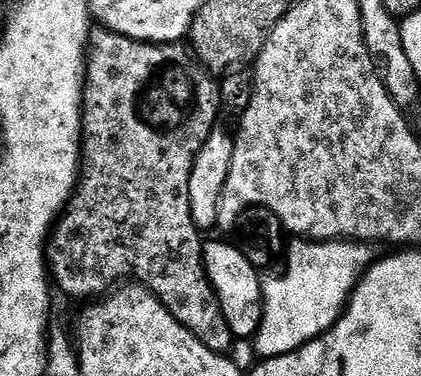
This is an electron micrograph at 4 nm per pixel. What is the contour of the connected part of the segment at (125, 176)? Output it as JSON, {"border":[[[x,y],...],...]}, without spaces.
{"border":[[[105,27],[91,28],[84,78],[84,96],[82,98],[80,180],[69,205],[64,210],[64,216],[57,222],[53,231],[58,234],[58,237],[62,237],[62,245],[70,245],[70,241],[74,241],[74,245],[70,245],[70,249],[78,249],[78,253],[86,253],[86,249],[98,249],[98,257],[114,257],[114,245],[122,245],[122,249],[126,249],[126,253],[118,253],[118,257],[126,257],[126,265],[138,265],[138,269],[142,269],[142,273],[146,273],[146,279],[142,284],[153,293],[157,293],[169,306],[174,317],[197,334],[209,349],[226,355],[231,352],[229,350],[230,344],[235,344],[236,338],[234,332],[228,327],[228,319],[224,319],[220,299],[206,273],[206,264],[202,258],[204,237],[197,223],[192,219],[192,211],[190,210],[190,172],[194,166],[190,161],[192,151],[190,151],[190,145],[188,147],[184,145],[178,149],[174,145],[168,145],[168,147],[160,145],[160,141],[158,141],[158,137],[176,137],[178,133],[182,135],[182,131],[194,131],[192,125],[196,125],[196,119],[200,119],[200,113],[204,113],[204,109],[202,109],[204,97],[220,97],[219,82],[211,76],[206,66],[185,44],[151,45],[145,41],[134,41],[131,37],[113,33],[111,29]]]}

